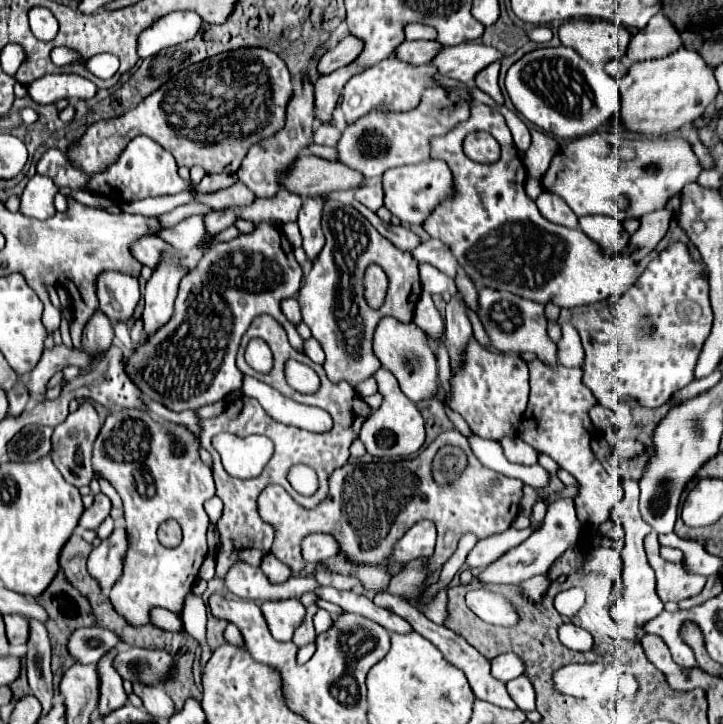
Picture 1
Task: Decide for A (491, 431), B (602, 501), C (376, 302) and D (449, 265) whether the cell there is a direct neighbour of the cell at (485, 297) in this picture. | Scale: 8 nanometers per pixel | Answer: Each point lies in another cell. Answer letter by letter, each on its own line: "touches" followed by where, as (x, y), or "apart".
A: touches (504, 352)
B: touches (544, 363)
C: apart
D: apart

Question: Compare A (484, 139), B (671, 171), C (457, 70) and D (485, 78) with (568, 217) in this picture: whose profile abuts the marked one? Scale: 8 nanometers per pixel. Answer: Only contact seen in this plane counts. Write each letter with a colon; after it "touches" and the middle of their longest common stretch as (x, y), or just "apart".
A: apart
B: touches (562, 199)
C: apart
D: apart

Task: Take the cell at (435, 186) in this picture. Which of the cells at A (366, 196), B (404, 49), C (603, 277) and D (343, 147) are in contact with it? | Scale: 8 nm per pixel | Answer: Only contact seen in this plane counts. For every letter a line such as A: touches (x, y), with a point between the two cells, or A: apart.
A: touches (383, 192)
B: apart
C: touches (451, 184)
D: touches (402, 165)

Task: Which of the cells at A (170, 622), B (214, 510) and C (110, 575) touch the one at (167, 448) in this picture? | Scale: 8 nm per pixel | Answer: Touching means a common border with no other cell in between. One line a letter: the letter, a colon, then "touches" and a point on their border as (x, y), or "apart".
A: touches (161, 607)
B: touches (206, 510)
C: touches (122, 558)

